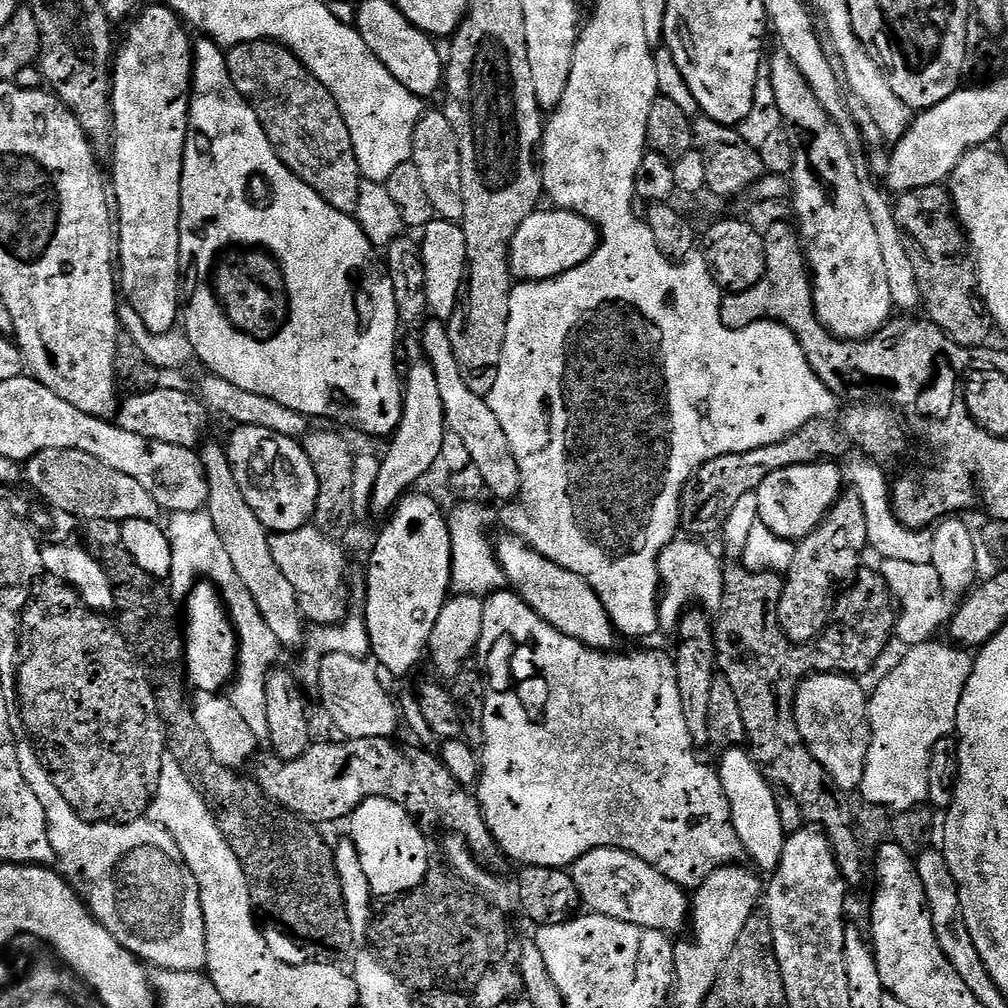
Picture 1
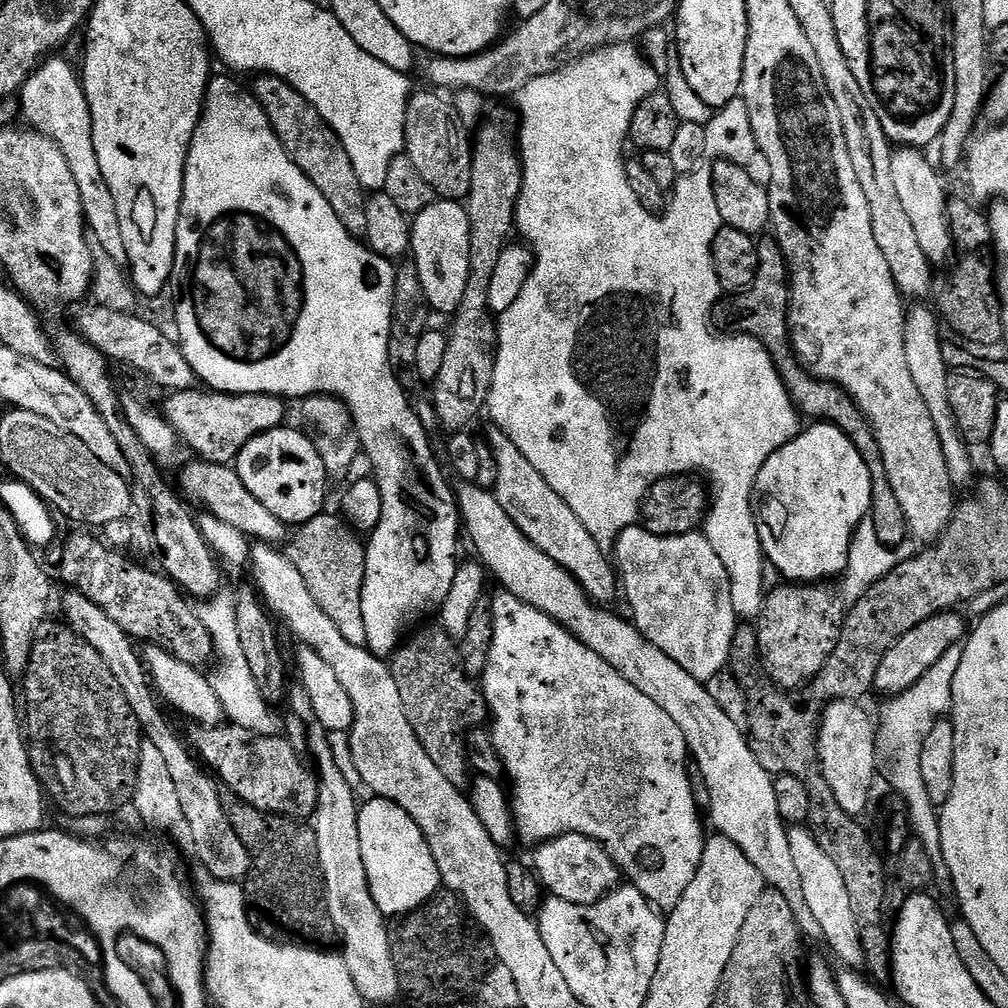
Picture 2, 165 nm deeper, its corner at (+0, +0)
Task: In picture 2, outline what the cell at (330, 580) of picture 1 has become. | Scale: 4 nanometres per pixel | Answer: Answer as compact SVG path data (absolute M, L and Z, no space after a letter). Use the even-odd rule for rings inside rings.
M328 515L315 516L310 518L310 522L299 525L287 541L286 554L290 562L294 562L298 574L302 574L310 594L314 594L314 602L326 610L326 615L334 626L338 626L342 638L346 638L350 646L363 648L368 642L366 622L362 618L362 586L368 557L366 544L347 520L339 515Z

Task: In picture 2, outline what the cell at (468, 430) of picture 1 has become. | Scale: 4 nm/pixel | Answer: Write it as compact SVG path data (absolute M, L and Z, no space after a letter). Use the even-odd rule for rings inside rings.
M492 426L489 429L488 444L492 447L490 457L497 464L498 472L494 493L502 509L506 510L506 513L514 520L514 525L518 526L522 534L538 550L548 554L554 562L564 567L578 581L589 599L601 606L611 605L611 600L618 596L618 572L613 561L609 557L608 560L604 557L605 549L589 534L586 526L582 526L582 522L578 522L578 514L574 514L574 510L570 506L566 506L566 502L562 502L562 498L558 498L558 494L554 494L554 490L550 490L550 482L546 482L542 478L542 474L538 474L538 470L534 470L530 458L526 458L526 454L522 454L522 450L518 450L518 446L514 446L514 442L509 436L498 427Z

